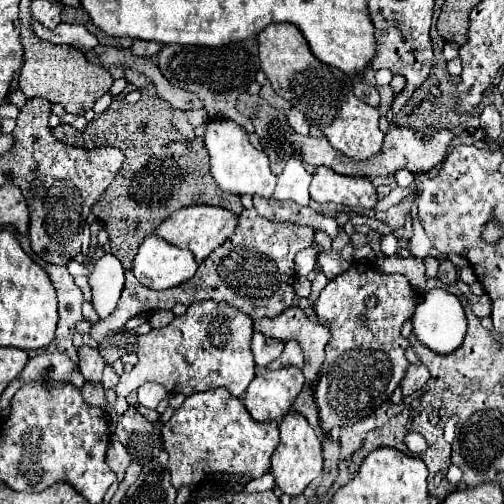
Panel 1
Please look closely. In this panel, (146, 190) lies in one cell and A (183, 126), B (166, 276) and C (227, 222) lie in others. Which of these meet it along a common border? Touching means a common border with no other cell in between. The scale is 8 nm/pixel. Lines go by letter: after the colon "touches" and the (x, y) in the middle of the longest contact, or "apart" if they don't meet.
A: touches (177, 130)
B: touches (137, 249)
C: touches (197, 204)

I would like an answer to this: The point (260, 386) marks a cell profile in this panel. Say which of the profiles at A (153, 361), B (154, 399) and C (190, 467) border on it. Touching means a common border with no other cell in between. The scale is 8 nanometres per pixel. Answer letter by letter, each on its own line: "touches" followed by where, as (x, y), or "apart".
A: touches (249, 383)
B: apart
C: touches (253, 418)

